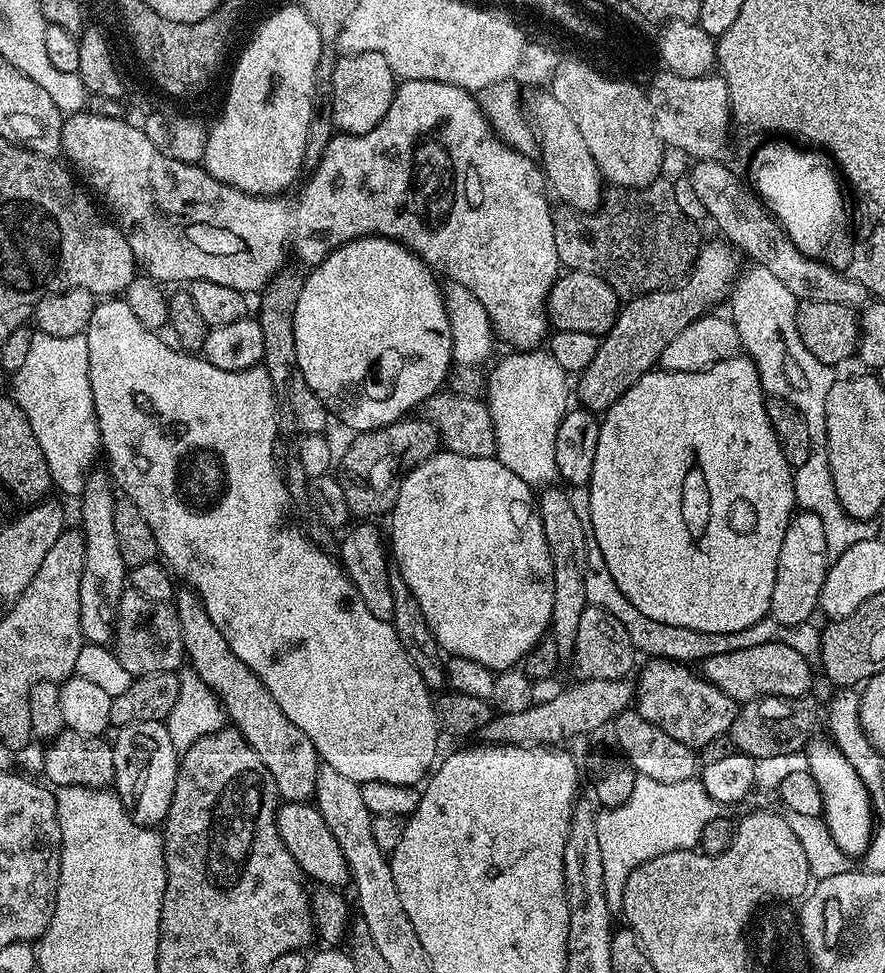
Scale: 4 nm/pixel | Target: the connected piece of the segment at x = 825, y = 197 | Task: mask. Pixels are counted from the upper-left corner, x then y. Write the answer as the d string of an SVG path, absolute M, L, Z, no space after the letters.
M766 142L758 147L748 162L747 181L769 213L779 222L794 246L802 254L822 261L832 268L846 269L854 251L850 236L850 222L842 196L841 179L831 155L818 148L800 150L780 142Z

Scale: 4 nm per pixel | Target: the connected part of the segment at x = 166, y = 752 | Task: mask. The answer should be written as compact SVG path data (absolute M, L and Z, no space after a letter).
M155 720L154 722L127 724L115 734L117 736L112 749L114 750L114 791L116 795L120 797L124 807L131 812L137 824L141 826L163 825L164 819L168 817L170 802L174 798L178 767L178 753L174 742L170 742L167 723Z

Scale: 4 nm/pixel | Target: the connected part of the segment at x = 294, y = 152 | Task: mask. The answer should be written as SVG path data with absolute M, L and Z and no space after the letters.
M303 7L280 8L273 16L268 16L260 24L260 29L252 36L252 41L244 48L244 53L236 60L230 68L230 79L226 84L226 95L222 100L222 107L219 109L217 125L209 132L208 141L205 144L202 166L218 182L226 182L226 186L234 186L234 190L242 190L251 196L278 196L289 191L288 188L296 180L296 175L300 172L300 167L304 164L304 151L309 151L309 144L306 142L306 130L310 126L310 114L312 113L312 96L316 92L316 74L321 71L320 55L326 51L326 41L320 37L318 26L310 22L310 18L305 14Z

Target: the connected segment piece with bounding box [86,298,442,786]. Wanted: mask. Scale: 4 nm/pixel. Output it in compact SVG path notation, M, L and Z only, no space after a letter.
M108 298L103 302L97 303L94 314L88 323L86 335L88 337L88 349L90 350L90 390L96 395L96 421L98 422L98 426L102 429L102 452L105 457L108 455L109 458L112 459L112 468L110 467L111 479L118 485L119 491L126 494L127 499L136 502L138 510L142 510L146 522L152 524L159 555L161 557L168 556L168 560L166 559L167 567L171 569L179 579L181 576L181 578L184 579L183 583L187 585L187 587L200 595L202 606L210 614L210 622L214 622L214 626L218 626L218 630L226 638L230 650L234 650L234 654L243 664L254 669L257 678L266 686L266 690L272 692L274 702L278 702L282 714L286 714L290 718L290 722L294 722L298 726L298 730L302 730L306 734L306 738L310 738L314 742L316 755L325 765L327 765L327 767L338 770L338 774L346 774L346 778L350 778L357 782L384 780L387 783L393 783L394 786L408 786L415 785L418 782L416 780L421 779L420 781L423 781L426 774L433 771L434 759L432 760L432 748L439 746L440 736L442 737L440 725L434 722L433 693L425 689L423 678L416 674L414 662L410 662L408 660L408 655L401 649L400 640L393 633L391 623L386 620L376 620L374 614L370 614L366 610L366 606L360 602L358 590L352 587L350 581L346 579L344 569L340 567L337 559L333 555L322 554L319 548L315 547L311 541L305 539L303 533L298 530L297 525L290 522L288 494L286 486L282 482L282 472L279 467L272 468L272 438L274 439L274 407L272 408L272 400L274 401L274 393L269 374L263 370L217 372L216 367L213 366L213 364L202 362L199 355L179 354L180 356L176 356L177 349L175 347L172 347L173 349L168 348L167 342L160 340L161 333L159 331L137 324L136 319L134 318L134 310L128 308L128 304L123 298Z

